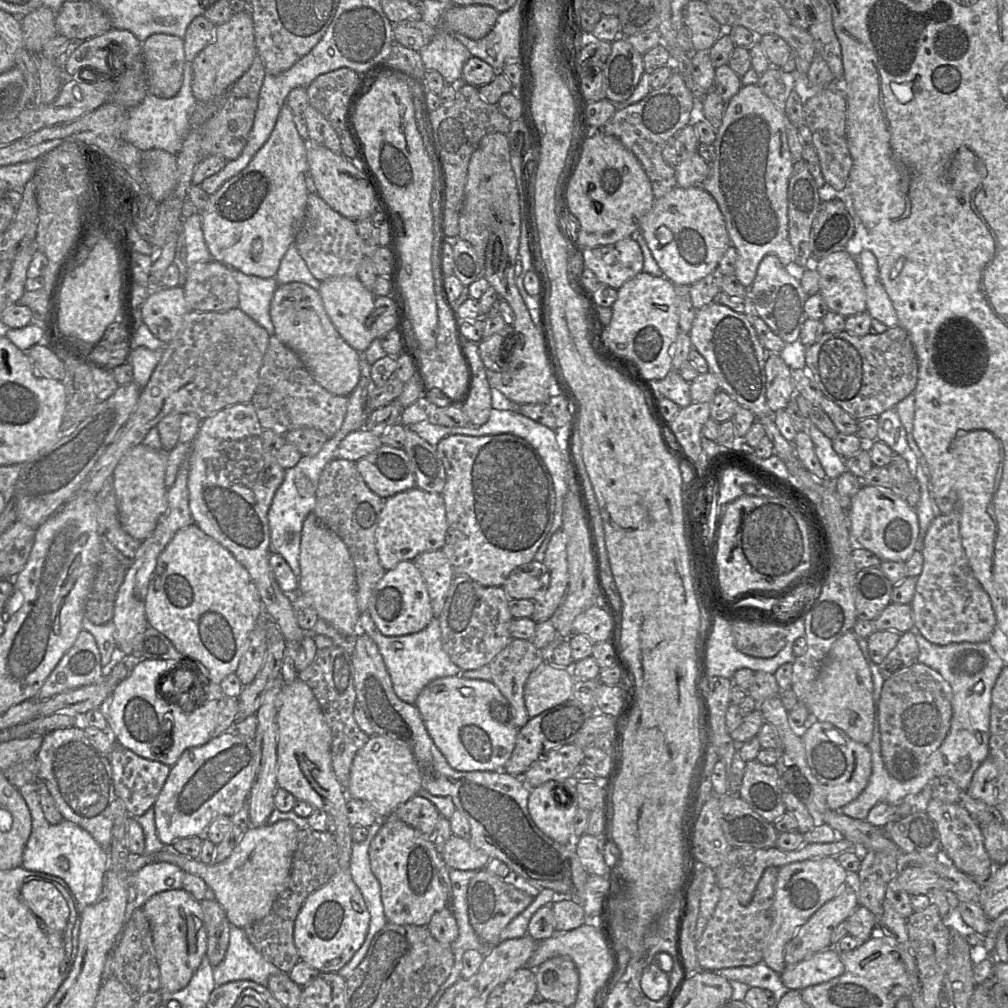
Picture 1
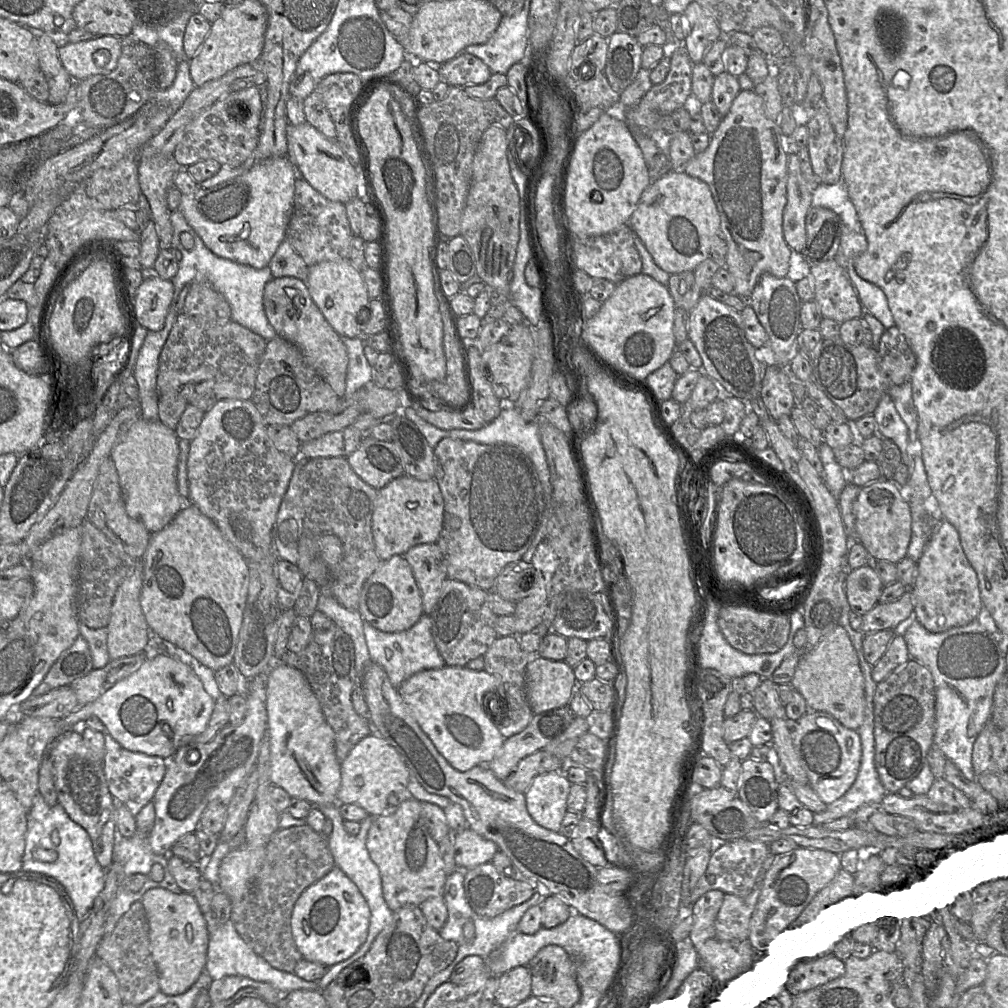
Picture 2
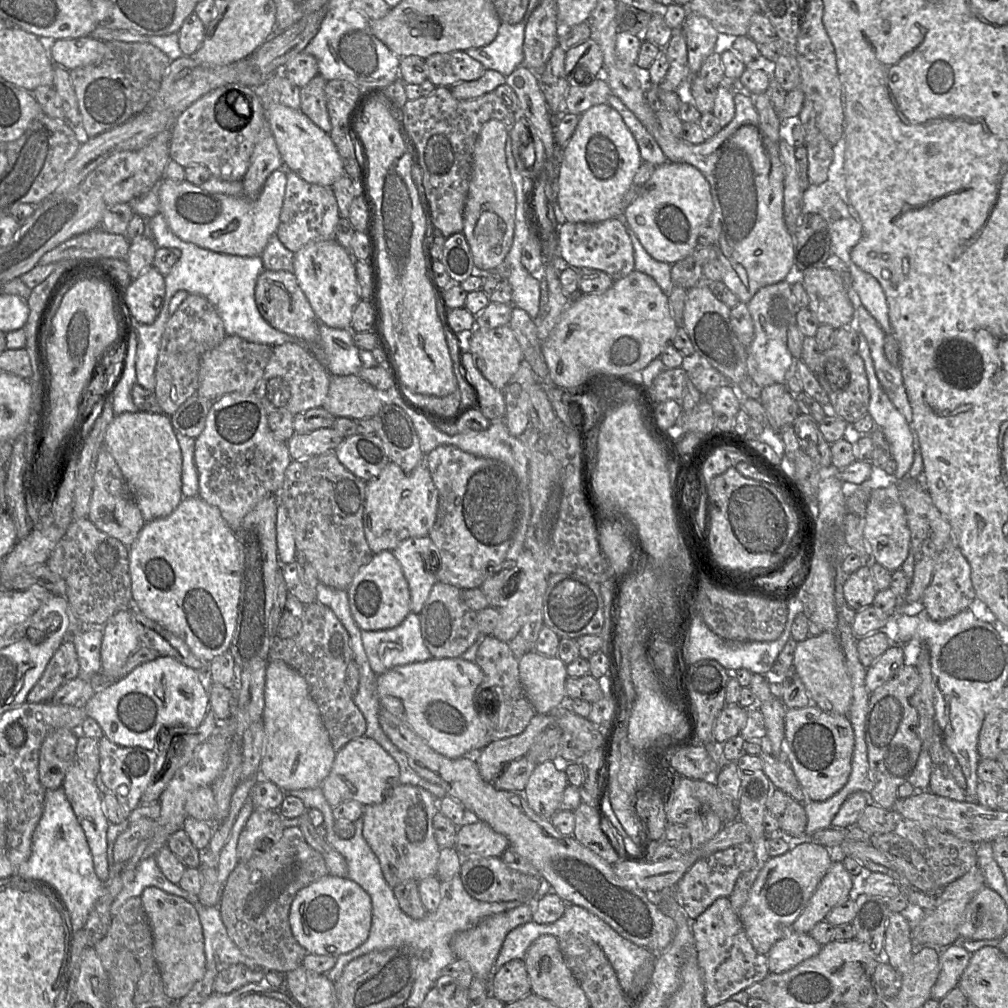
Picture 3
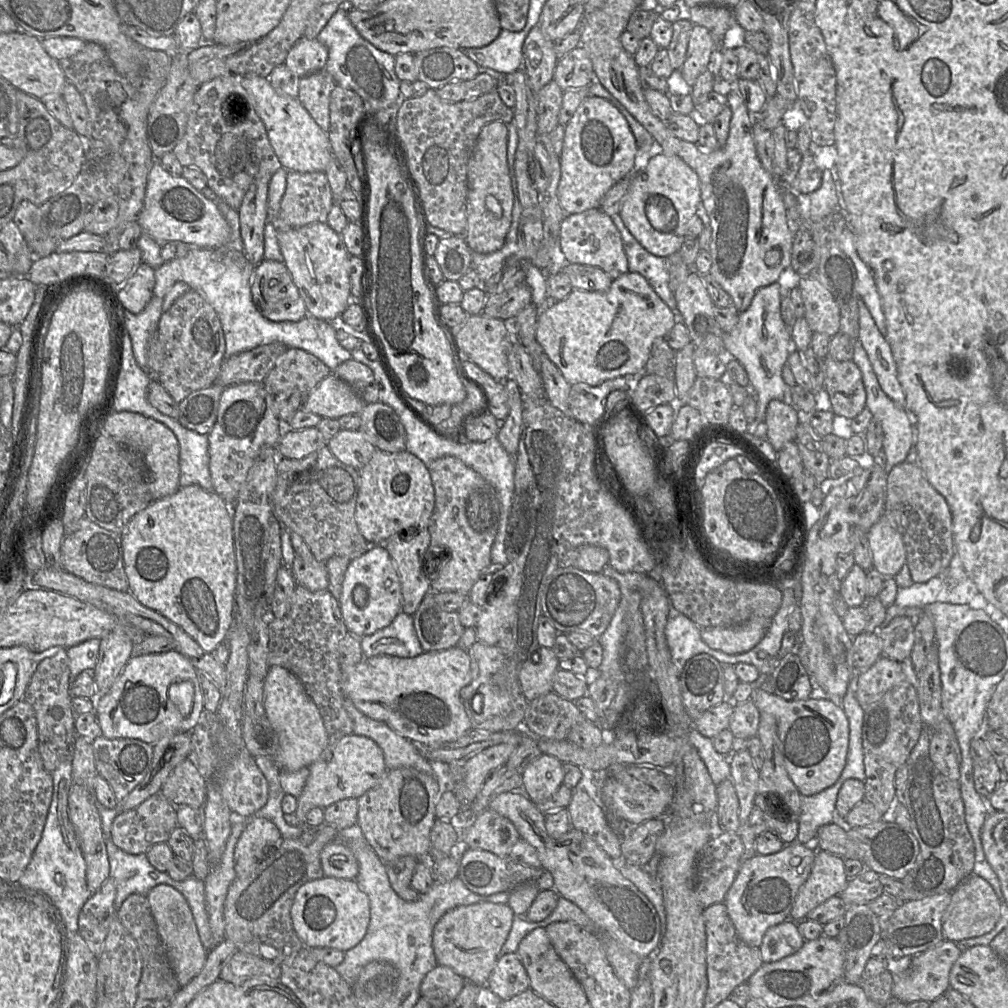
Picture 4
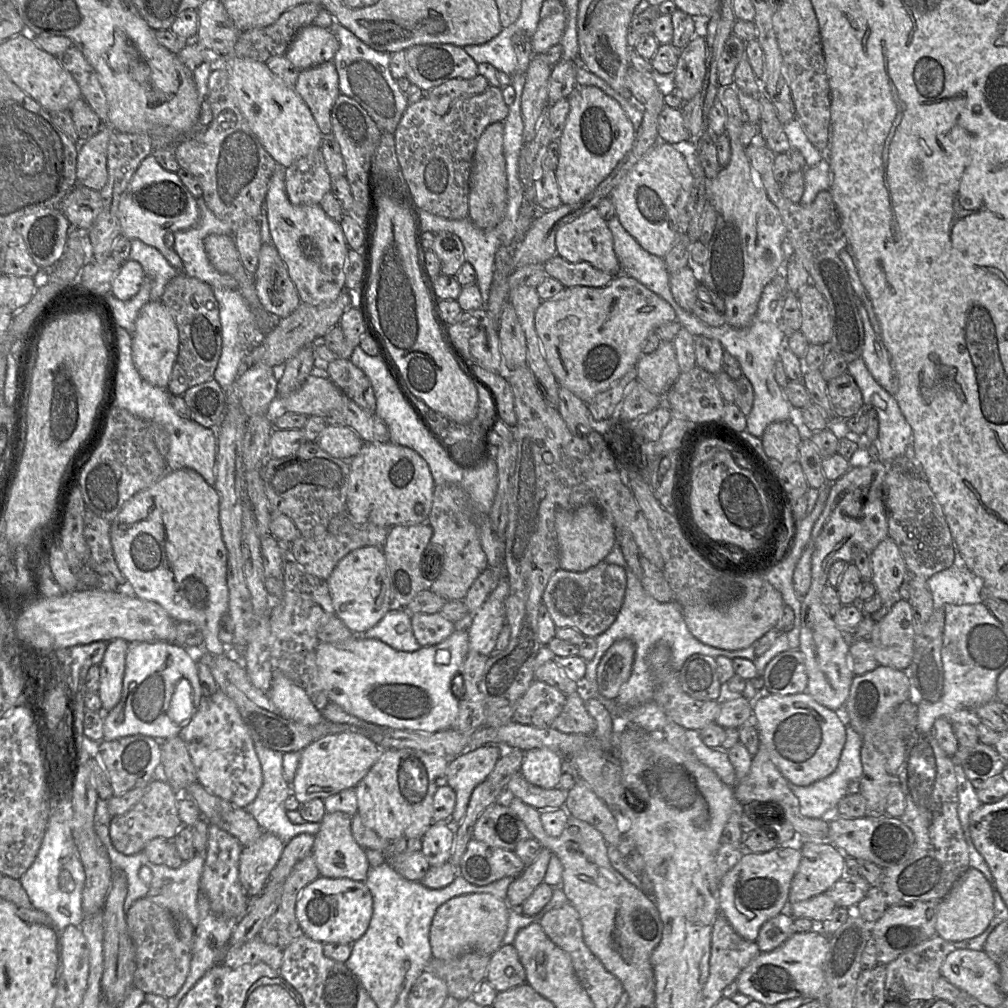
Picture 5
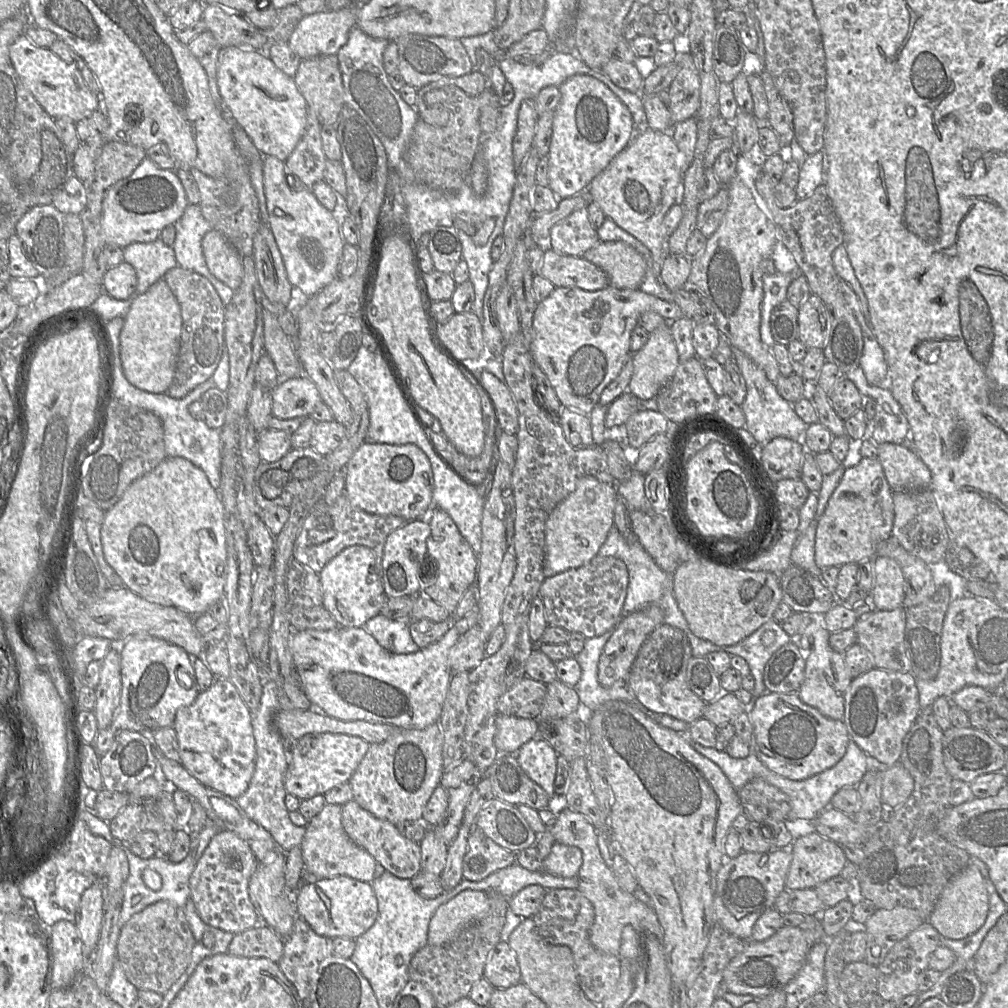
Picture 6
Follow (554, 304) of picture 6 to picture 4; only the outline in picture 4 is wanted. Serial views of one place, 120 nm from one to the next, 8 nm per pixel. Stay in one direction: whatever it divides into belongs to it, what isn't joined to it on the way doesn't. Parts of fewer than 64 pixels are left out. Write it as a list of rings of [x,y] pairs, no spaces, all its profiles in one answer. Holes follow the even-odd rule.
[[[627,272],[614,279],[608,290],[602,292],[573,289],[571,293],[561,301],[556,302],[546,310],[541,310],[536,322],[536,340],[542,346],[544,353],[550,361],[558,368],[564,379],[570,384],[585,383],[597,386],[606,380],[614,379],[624,375],[648,374],[644,373],[644,366],[650,358],[650,352],[654,341],[663,338],[675,325],[675,317],[668,305],[658,296],[648,281],[637,272]]]

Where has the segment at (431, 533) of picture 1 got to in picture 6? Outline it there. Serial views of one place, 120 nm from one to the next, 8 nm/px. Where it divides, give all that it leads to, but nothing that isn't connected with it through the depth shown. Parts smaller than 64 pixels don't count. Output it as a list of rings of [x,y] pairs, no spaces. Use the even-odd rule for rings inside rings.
[[[365,441],[347,464],[345,486],[349,501],[360,510],[421,520],[432,503],[434,476],[429,458],[418,446]]]

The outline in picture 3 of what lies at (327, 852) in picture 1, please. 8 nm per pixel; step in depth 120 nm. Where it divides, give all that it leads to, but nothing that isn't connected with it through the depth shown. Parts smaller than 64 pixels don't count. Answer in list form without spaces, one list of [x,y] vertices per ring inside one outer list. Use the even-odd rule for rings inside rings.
[[[293,826],[285,828],[282,832],[282,835],[279,840],[275,843],[272,843],[270,840],[263,840],[262,842],[269,844],[270,846],[264,845],[262,847],[262,852],[256,851],[253,857],[251,857],[248,861],[238,862],[232,873],[229,875],[227,881],[222,887],[222,897],[219,903],[219,911],[221,914],[222,921],[226,927],[228,936],[235,943],[235,945],[239,948],[239,950],[247,957],[251,958],[262,970],[272,970],[277,971],[279,973],[287,973],[292,971],[302,965],[304,957],[307,954],[307,951],[298,943],[296,938],[294,937],[290,923],[289,923],[289,913],[291,904],[296,896],[296,894],[304,887],[310,885],[311,883],[325,877],[329,874],[327,865],[323,856],[313,849],[305,840],[304,835],[299,828],[299,826]]]

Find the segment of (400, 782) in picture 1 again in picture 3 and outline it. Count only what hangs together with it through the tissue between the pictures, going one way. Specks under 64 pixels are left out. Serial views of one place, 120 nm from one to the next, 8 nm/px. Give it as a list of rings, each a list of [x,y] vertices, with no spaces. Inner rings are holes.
[[[362,736],[335,754],[331,770],[320,788],[332,808],[348,801],[366,807],[382,802],[398,784],[399,767],[395,760],[375,740]]]

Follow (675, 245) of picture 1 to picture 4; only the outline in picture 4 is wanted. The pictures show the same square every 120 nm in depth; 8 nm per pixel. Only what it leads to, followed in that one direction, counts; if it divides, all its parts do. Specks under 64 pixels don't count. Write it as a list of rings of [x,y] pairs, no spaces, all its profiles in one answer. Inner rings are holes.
[[[638,150],[633,171],[637,174],[632,177],[619,215],[630,233],[648,252],[655,256],[668,257],[681,249],[685,241],[686,225],[697,213],[702,202],[699,177],[679,156],[659,150],[655,150],[649,158],[642,159]]]

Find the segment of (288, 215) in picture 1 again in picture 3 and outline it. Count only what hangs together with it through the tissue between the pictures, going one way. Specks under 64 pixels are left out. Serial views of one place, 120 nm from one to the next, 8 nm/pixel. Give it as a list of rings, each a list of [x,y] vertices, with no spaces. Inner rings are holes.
[[[280,168],[273,171],[254,200],[210,193],[186,180],[174,182],[164,177],[159,183],[159,213],[166,219],[169,229],[186,242],[221,254],[261,256],[279,225],[287,171],[290,170]]]

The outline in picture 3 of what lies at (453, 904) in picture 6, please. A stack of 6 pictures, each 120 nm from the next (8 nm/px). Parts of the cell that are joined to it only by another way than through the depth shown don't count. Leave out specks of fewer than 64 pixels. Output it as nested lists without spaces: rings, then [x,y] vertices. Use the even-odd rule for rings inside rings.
[[[533,903],[521,904],[512,910],[490,915],[476,926],[456,933],[450,941],[456,959],[465,960],[470,965],[475,979],[489,980],[494,972],[494,963],[506,935],[514,928],[531,921],[533,911]]]

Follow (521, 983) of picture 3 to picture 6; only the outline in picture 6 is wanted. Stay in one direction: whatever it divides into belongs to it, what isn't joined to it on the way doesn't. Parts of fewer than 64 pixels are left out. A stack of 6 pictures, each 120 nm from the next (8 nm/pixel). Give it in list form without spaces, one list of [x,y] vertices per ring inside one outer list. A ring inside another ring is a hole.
[[[500,941],[490,952],[483,977],[495,989],[507,989],[521,983],[520,967],[515,951]]]

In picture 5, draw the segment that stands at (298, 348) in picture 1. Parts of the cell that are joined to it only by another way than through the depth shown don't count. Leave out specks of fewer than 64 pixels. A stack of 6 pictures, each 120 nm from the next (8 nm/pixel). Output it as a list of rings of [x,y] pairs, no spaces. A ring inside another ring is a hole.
[[[272,243],[261,245],[253,282],[261,304],[277,319],[290,315],[301,302],[287,268]]]

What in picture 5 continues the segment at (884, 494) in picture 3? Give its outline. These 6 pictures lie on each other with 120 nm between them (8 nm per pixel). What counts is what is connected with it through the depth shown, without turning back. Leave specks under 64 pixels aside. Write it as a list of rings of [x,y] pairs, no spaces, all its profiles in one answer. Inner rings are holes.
[[[888,536],[870,553],[871,582],[882,600],[899,601],[898,593],[907,573],[905,562],[896,543]]]

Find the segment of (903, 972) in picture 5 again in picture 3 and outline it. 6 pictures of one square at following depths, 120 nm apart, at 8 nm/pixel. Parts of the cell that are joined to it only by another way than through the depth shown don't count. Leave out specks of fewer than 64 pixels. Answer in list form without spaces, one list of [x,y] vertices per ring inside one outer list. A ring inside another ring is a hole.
[[[952,944],[939,954],[940,972],[936,983],[931,990],[931,998],[941,1001],[960,980],[960,977],[969,964],[971,953],[959,944]]]

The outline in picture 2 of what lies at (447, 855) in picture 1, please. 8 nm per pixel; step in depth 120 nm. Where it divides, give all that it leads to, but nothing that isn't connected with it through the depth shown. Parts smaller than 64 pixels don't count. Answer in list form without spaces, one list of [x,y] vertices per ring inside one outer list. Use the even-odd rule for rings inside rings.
[[[469,827],[453,834],[453,854],[457,869],[467,870],[491,862],[497,845]]]

